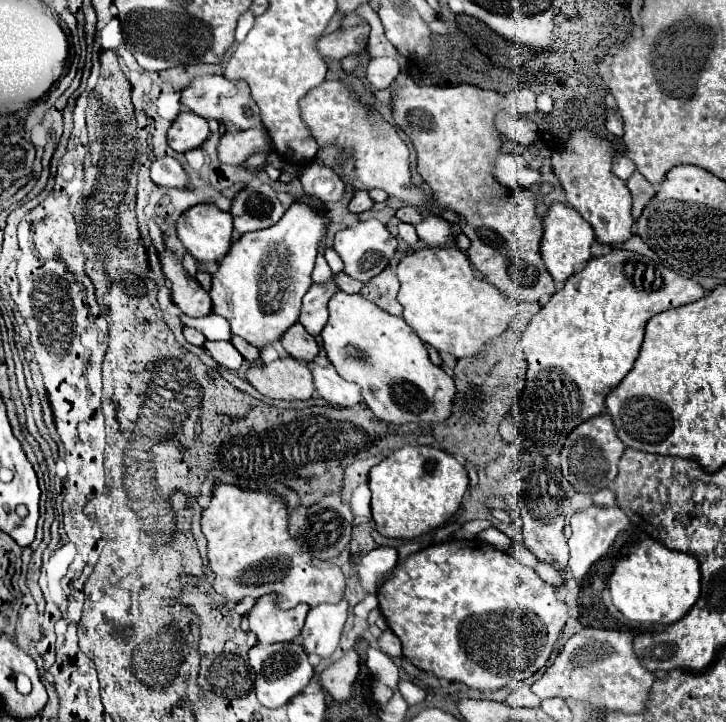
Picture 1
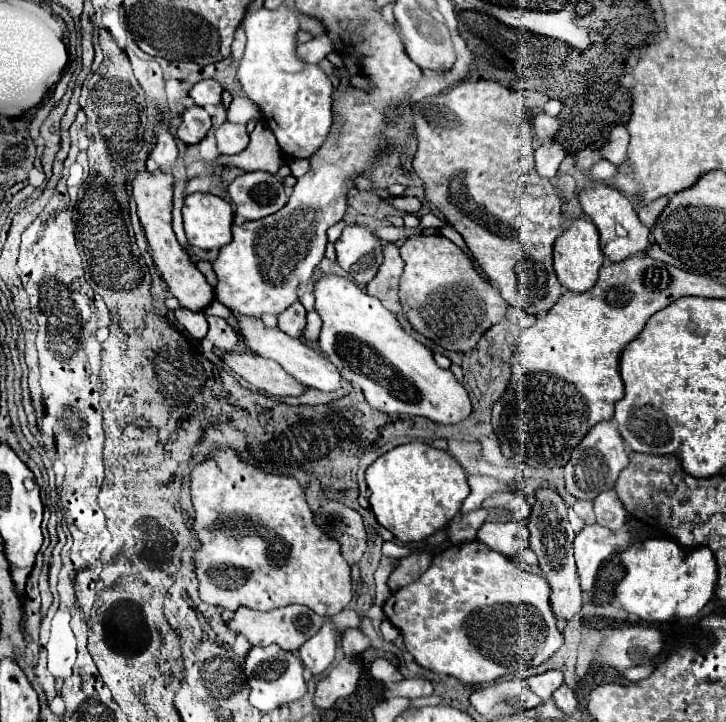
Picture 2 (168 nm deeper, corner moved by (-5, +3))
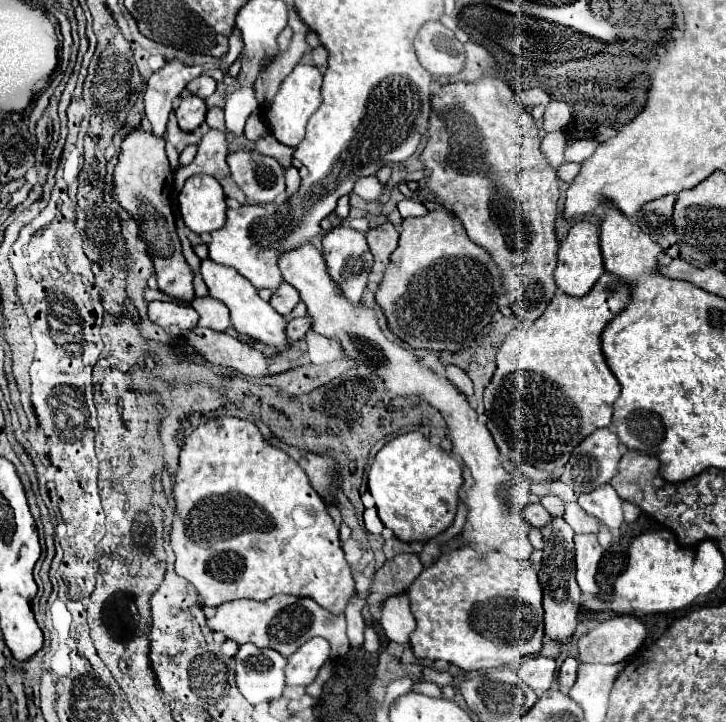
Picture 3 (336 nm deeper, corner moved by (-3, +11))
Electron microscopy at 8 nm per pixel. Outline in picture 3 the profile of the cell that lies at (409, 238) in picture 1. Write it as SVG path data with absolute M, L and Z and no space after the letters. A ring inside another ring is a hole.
M406 198L406 200L398 202L398 210L400 210L402 218L410 218L410 216L424 216L424 214L428 212L424 204L414 202L414 200L410 200L410 198Z

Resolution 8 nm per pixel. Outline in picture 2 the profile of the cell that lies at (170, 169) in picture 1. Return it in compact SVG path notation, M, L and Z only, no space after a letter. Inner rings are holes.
M164 118L162 126L158 130L158 136L156 136L156 146L152 148L152 158L158 162L158 166L162 170L168 170L174 164L176 156L178 156L178 148L168 130L168 118Z

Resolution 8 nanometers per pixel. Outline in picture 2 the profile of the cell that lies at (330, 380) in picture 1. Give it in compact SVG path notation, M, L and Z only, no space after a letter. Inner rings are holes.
M232 310L232 316L236 320L236 326L240 330L242 342L258 356L266 356L276 360L288 374L292 374L300 384L322 390L322 392L332 392L338 390L342 386L342 376L340 372L334 368L334 364L330 364L330 360L326 360L326 356L314 352L312 348L308 348L302 340L292 338L288 334L284 334L280 328L268 328L264 326L264 322L260 318L254 316L242 316L240 312Z

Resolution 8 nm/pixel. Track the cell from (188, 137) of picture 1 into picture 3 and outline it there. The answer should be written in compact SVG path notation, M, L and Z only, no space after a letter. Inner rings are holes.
M198 96L182 98L180 106L176 108L178 126L184 132L192 132L194 128L198 128L206 120L206 112L208 112L208 106L202 98L198 98Z

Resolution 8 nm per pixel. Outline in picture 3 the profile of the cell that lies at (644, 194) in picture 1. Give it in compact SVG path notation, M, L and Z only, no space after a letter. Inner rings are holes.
M662 196L660 200L652 200L636 212L636 224L650 236L658 236L664 232L672 232L672 206L676 196Z

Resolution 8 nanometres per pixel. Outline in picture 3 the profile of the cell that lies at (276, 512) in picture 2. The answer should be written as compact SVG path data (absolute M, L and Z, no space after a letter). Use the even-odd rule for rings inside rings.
M220 416L214 420L208 420L204 424L200 424L186 440L184 440L184 448L180 452L180 468L176 474L176 484L174 484L174 500L176 500L176 516L172 522L172 532L170 532L170 542L172 542L172 550L176 554L176 572L190 580L196 590L200 592L200 596L204 598L206 606L220 606L224 602L230 600L238 600L238 598L250 598L250 600L268 600L276 594L294 594L294 596L308 596L312 600L316 600L316 604L320 604L322 608L330 610L330 612L344 612L346 608L346 600L352 596L354 592L354 580L350 574L350 568L346 564L344 552L340 548L340 538L338 538L338 528L334 524L334 520L330 518L326 504L320 500L320 496L314 492L314 488L308 482L306 472L298 466L296 460L292 460L288 454L284 454L282 450L266 444L262 440L260 430L246 420L240 418L228 418L228 416Z

